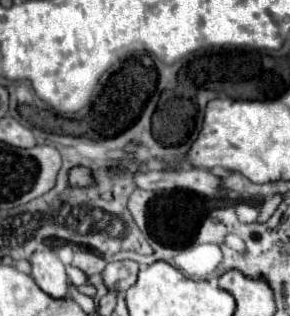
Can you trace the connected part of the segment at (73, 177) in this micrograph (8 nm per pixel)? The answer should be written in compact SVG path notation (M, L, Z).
M74 166L68 170L68 186L92 186L92 170L88 166Z

